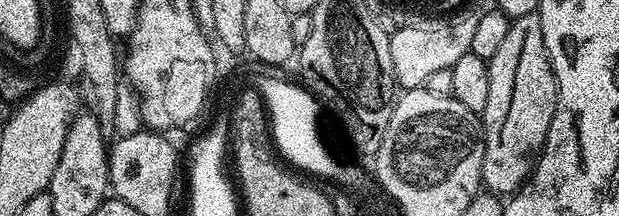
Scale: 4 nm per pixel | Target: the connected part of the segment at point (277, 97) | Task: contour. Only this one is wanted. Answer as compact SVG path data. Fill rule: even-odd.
M264 76L254 84L255 89L264 97L264 103L268 105L270 131L279 155L289 165L297 164L298 167L305 168L308 174L315 174L318 166L337 166L334 168L336 178L354 179L358 175L357 169L352 169L347 162L337 159L320 137L321 105L307 87L296 84L291 84L288 80L279 80L276 76Z

